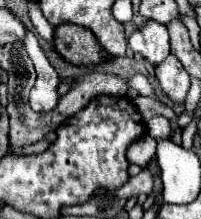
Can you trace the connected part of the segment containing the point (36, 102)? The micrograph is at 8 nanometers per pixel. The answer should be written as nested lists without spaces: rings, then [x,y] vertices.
[[[26,31],[24,45],[26,45],[26,51],[32,57],[36,73],[38,73],[38,79],[30,91],[30,109],[32,111],[52,111],[58,103],[58,93],[56,93],[56,87],[60,81],[58,73],[54,71],[54,67],[42,53],[38,39],[34,37],[32,31]]]

